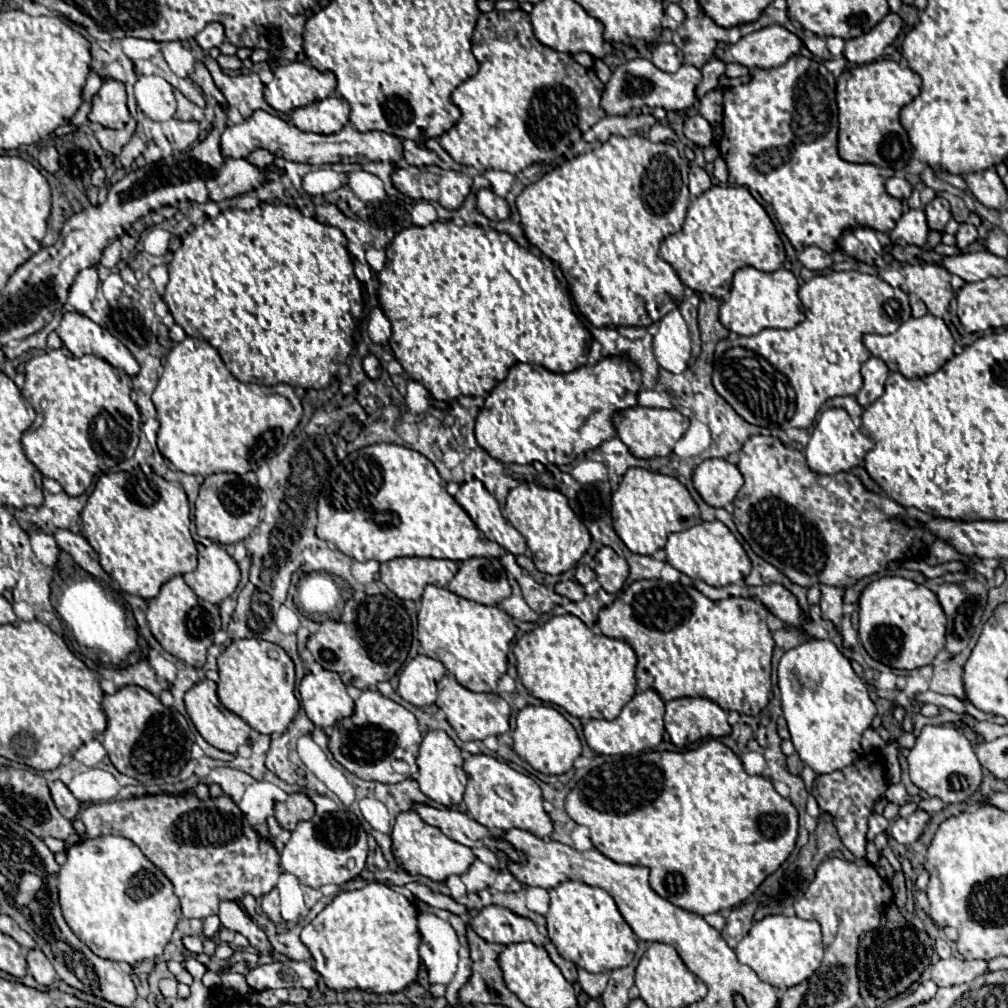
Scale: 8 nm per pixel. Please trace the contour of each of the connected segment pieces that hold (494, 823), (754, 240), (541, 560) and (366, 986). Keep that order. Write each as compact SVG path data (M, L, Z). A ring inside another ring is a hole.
M485 754L469 756L463 764L463 770L467 772L467 778L469 778L463 802L467 804L467 814L471 818L475 818L479 824L487 826L489 830L519 828L519 830L527 830L527 832L535 834L537 838L547 838L553 832L553 824L551 824L547 812L543 810L541 788L537 786L535 780L531 780L529 776L513 770L507 762L501 762L493 756L485 756ZM495 786L511 788L513 796L517 798L517 804L511 804L505 798L501 798L495 792Z
M711 186L689 204L683 228L661 242L661 258L675 268L687 288L723 300L729 296L735 270L753 266L775 272L785 262L785 248L765 208L747 188Z
M521 482L507 496L505 504L507 520L523 534L527 548L531 550L531 560L539 572L563 574L573 568L591 544L589 530L577 520L575 512L569 508L567 498L559 490L549 490L535 482Z
M371 882L361 890L341 892L303 930L301 942L315 960L325 986L335 992L401 992L417 978L419 962L415 906L387 884Z

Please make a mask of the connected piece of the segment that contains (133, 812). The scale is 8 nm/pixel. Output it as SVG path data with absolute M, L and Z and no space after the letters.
M191 792L185 794L147 794L139 798L125 798L125 800L111 800L89 804L79 818L85 824L87 838L97 838L105 834L119 834L133 840L141 852L171 880L177 898L183 906L183 918L199 918L205 920L207 916L217 914L221 900L235 900L239 902L243 896L251 894L255 900L269 894L279 876L279 852L273 846L271 838L261 836L249 820L245 820L239 806L229 796L201 800Z

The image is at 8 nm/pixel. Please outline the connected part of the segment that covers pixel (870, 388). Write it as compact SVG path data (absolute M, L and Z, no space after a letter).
M869 358L863 368L861 368L861 374L863 374L863 388L859 390L859 394L855 396L859 406L869 406L871 402L875 402L883 390L885 390L885 380L889 376L889 368L885 366L883 360L879 358Z

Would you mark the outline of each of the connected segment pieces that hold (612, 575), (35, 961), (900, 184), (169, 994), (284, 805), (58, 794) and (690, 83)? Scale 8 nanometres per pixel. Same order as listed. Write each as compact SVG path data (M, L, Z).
M603 546L595 554L595 562L597 562L595 574L597 574L599 584L609 594L617 594L623 588L627 576L629 576L627 562L621 556L617 556L617 552L613 548L609 548L609 546Z
M39 948L27 950L27 968L29 968L29 974L33 974L33 978L43 986L51 986L57 980L55 968Z
M893 176L893 178L887 180L887 192L889 192L891 196L899 198L899 200L903 200L903 198L907 200L907 198L911 196L913 188L911 188L911 184L909 184L903 176Z
M163 978L159 982L159 988L161 988L161 994L165 996L165 1000L175 1000L177 998L177 980Z
M303 792L289 794L289 798L285 802L275 804L275 818L277 818L279 826L285 830L293 830L297 826L297 822L309 820L313 814L315 814L315 806L309 800L309 796Z
M57 780L57 782L49 782L49 790L51 790L51 796L55 800L55 806L57 810L67 818L67 820L73 820L79 812L79 800L69 792L69 788Z
M635 58L613 70L609 82L603 88L601 110L607 116L627 116L633 108L643 108L643 104L649 108L661 106L665 110L697 108L699 100L695 96L695 88L699 82L701 82L701 72L695 66L683 64L675 74L669 74L669 72L655 68L645 58Z

